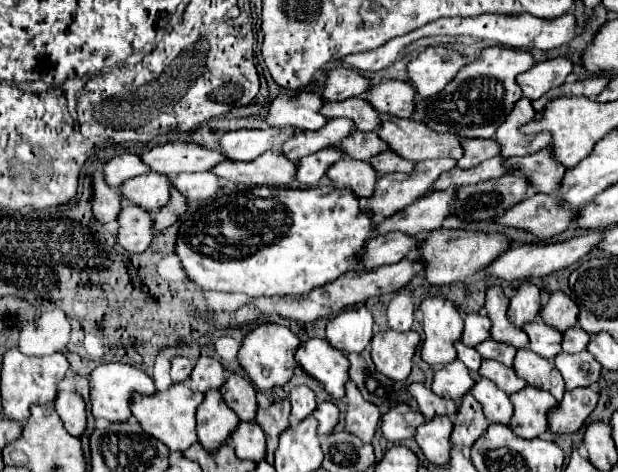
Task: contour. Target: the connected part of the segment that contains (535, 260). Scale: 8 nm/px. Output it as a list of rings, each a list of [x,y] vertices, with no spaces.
[[[592,230],[584,236],[576,236],[566,242],[554,242],[554,244],[524,244],[524,246],[512,246],[504,254],[500,254],[488,268],[486,272],[494,278],[514,282],[514,280],[524,280],[524,278],[540,278],[548,276],[560,268],[566,268],[574,262],[578,262],[582,256],[586,256],[602,238],[602,232]]]

